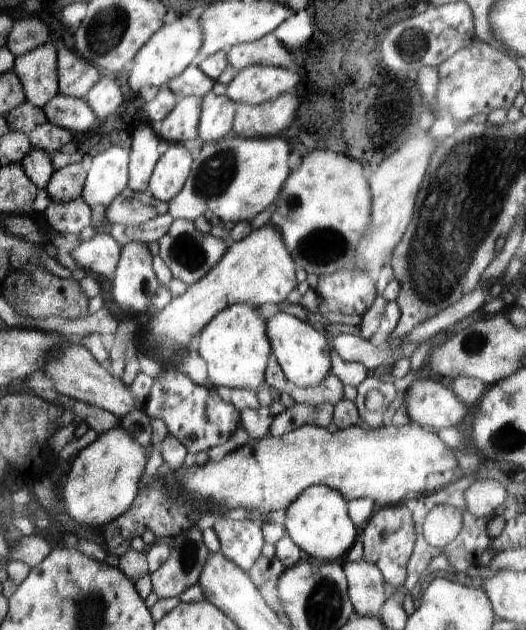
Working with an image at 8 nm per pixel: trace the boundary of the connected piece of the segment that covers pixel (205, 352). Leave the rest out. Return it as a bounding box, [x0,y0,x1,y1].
[199,304,272,393]

